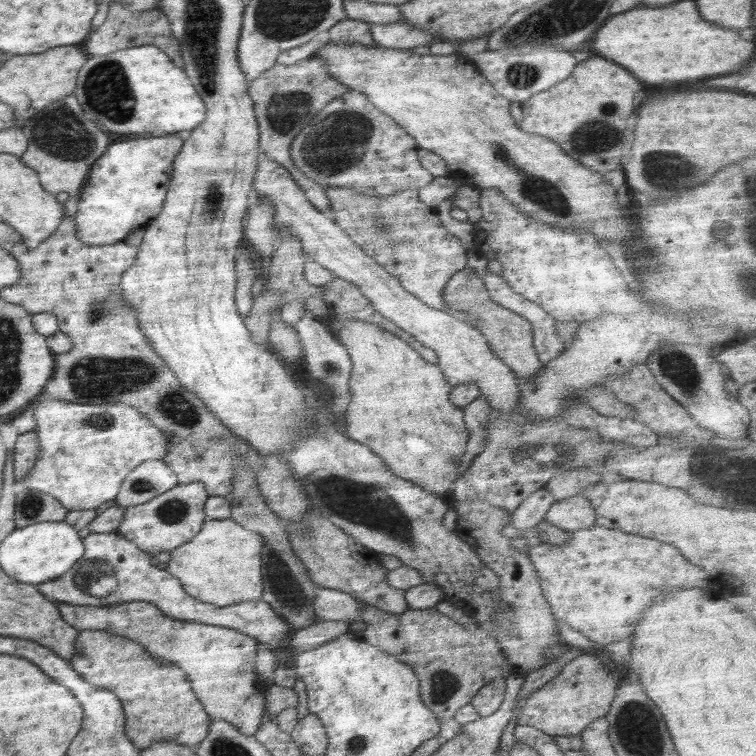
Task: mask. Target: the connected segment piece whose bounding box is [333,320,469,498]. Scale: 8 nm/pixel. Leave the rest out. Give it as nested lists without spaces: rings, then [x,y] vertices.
[[[348,320],[342,323],[340,332],[333,335],[335,340],[346,347],[352,359],[352,400],[346,410],[346,436],[360,442],[380,454],[391,474],[421,486],[438,497],[446,497],[453,483],[459,477],[461,458],[466,452],[469,432],[464,425],[463,409],[448,401],[451,386],[444,380],[437,365],[424,360],[411,341],[400,340],[392,332],[368,324],[362,320]]]

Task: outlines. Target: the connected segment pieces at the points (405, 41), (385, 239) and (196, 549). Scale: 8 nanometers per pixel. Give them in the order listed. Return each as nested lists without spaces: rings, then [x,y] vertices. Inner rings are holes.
[[[401,21],[391,24],[370,24],[370,35],[384,48],[410,49],[430,44],[434,36],[427,31],[410,27]]]
[[[336,186],[325,189],[332,204],[332,219],[339,228],[366,255],[395,276],[406,292],[432,308],[447,312],[455,319],[467,322],[472,320],[472,315],[446,305],[442,297],[442,290],[448,280],[467,267],[467,250],[440,222],[438,206],[430,206],[420,200],[419,189],[408,187],[394,195],[377,197],[362,195],[353,187]]]
[[[230,519],[206,521],[200,532],[186,544],[170,551],[170,559],[167,563],[167,572],[172,574],[182,588],[200,602],[223,607],[238,604],[244,601],[260,601],[264,585],[261,578],[261,556],[264,548],[264,537],[260,533],[244,529],[240,523]]]

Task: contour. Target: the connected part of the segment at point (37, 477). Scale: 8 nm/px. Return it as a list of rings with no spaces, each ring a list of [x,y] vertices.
[[[41,394],[32,405],[36,417],[34,430],[38,434],[41,447],[38,452],[39,460],[18,482],[18,486],[50,494],[70,511],[98,508],[103,502],[114,500],[124,478],[128,477],[136,466],[146,460],[163,461],[169,454],[171,437],[156,425],[152,425],[138,407],[124,400],[114,404],[76,404]]]

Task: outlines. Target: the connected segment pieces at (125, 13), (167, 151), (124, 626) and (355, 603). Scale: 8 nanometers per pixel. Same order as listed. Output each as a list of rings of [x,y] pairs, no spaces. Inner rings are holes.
[[[110,3],[108,17],[104,20],[104,24],[94,28],[85,40],[88,55],[107,55],[117,50],[154,44],[172,58],[172,62],[178,68],[184,68],[184,60],[180,52],[178,39],[173,36],[167,17],[163,13],[160,6],[152,8],[152,10],[144,10],[144,12],[132,12],[122,4]]]
[[[173,133],[113,144],[92,164],[77,201],[78,210],[72,216],[77,238],[87,245],[119,243],[140,225],[146,228],[160,214],[173,174],[173,160],[183,140]]]
[[[146,601],[111,607],[66,602],[58,602],[56,605],[62,618],[77,631],[104,630],[110,634],[125,636],[141,644],[155,657],[177,664],[186,674],[190,674],[194,694],[212,719],[225,720],[246,736],[256,734],[262,715],[265,714],[266,693],[266,688],[259,684],[256,674],[257,638],[235,628],[166,616],[156,605]]]
[[[318,587],[316,597],[312,601],[314,612],[324,621],[329,620],[359,620],[362,603],[354,596],[341,590]]]

